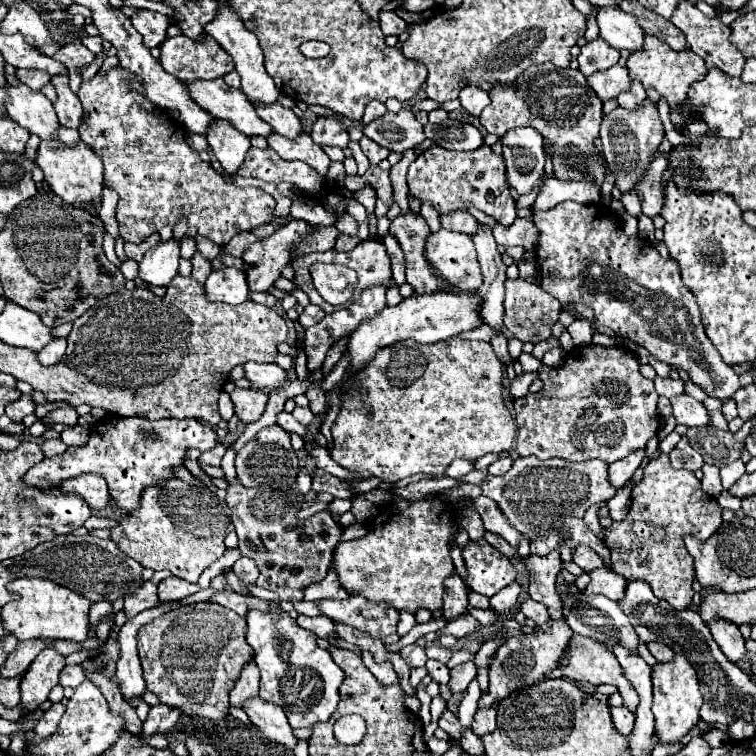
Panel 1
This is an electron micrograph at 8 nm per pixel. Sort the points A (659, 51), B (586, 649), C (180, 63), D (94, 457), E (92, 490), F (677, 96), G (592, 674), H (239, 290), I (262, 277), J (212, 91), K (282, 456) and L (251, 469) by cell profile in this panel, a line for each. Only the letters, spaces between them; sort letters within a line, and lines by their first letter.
A F
B G
C
D
E
H
I
J
K L

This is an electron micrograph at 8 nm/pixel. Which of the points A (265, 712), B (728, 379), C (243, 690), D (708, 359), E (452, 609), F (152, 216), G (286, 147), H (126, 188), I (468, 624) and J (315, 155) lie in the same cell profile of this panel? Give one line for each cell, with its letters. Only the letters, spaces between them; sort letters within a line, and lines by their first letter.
A
B D
C
E
F H
G J
I

